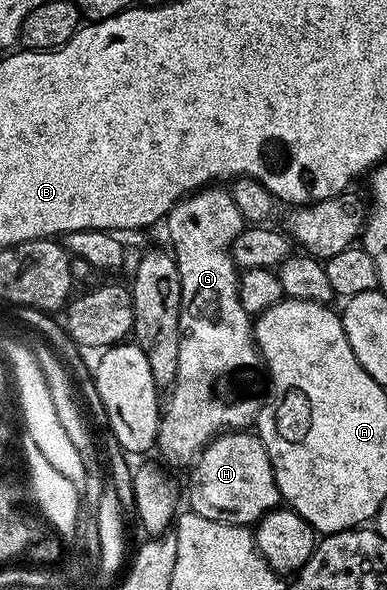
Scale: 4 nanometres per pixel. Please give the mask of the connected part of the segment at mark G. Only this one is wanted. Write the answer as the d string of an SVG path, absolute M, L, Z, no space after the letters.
M206 187L182 197L163 222L163 228L169 232L168 244L177 258L181 280L179 359L175 367L175 379L167 389L169 402L164 402L161 411L161 426L155 446L156 452L161 452L160 460L169 467L192 466L201 450L213 438L221 433L248 430L261 414L263 365L253 339L253 321L240 302L239 270L231 252L235 239L246 227L243 215L239 215L239 207L235 207L232 192L225 187Z

